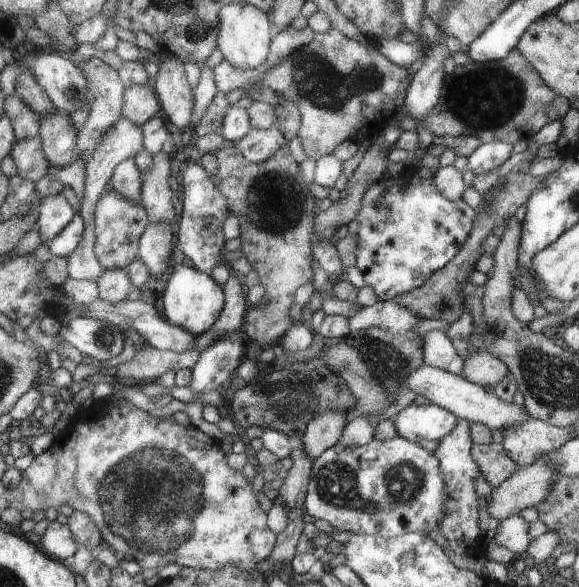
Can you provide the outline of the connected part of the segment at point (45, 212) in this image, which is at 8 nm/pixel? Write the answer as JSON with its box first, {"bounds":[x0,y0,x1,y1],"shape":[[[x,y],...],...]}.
{"bounds":[36,195,75,243],"shape":[[[63,195],[42,197],[39,205],[39,216],[36,220],[41,243],[57,238],[75,216],[73,206],[67,202]]]}

